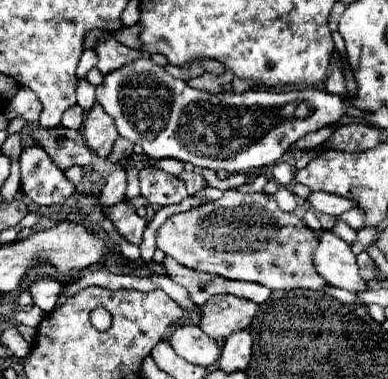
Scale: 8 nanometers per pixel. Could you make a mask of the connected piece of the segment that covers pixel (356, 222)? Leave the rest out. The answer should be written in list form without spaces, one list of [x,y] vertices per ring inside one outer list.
[[[355,207],[355,209],[347,211],[347,213],[343,213],[339,219],[343,219],[343,221],[345,221],[349,227],[353,227],[355,231],[365,227],[365,211],[363,211],[361,207]]]

